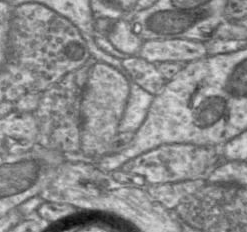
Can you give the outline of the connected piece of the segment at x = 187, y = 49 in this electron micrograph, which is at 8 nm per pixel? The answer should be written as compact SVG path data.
M188 39L146 40L138 55L148 62L188 63L206 57L205 43Z

